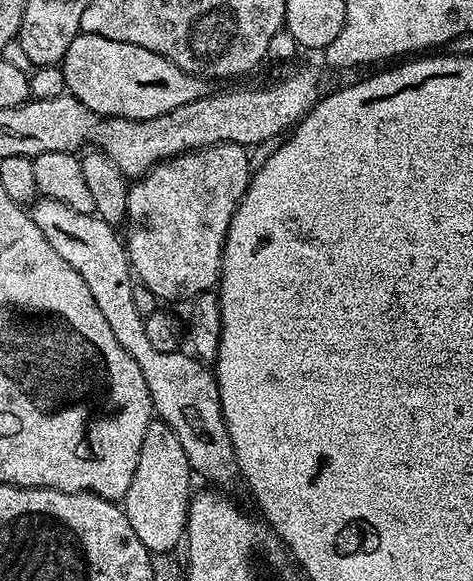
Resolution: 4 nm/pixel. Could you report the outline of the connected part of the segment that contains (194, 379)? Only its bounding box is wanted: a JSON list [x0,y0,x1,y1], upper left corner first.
[28,196,241,491]

